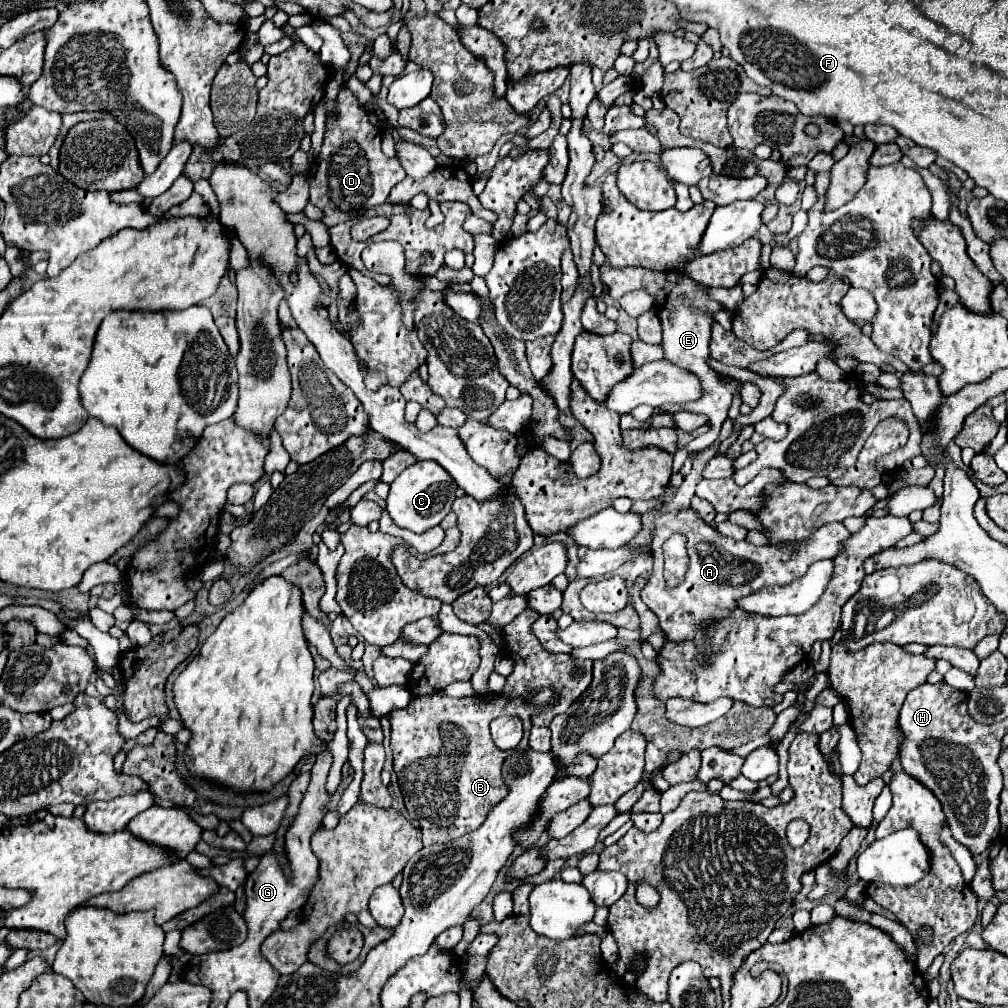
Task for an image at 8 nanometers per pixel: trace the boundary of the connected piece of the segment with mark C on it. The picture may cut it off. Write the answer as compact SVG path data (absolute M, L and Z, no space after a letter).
M417 461L415 465L407 467L393 483L387 497L387 511L395 525L409 529L413 533L423 533L443 521L443 517L451 511L451 503L455 499L457 485L449 479L449 473L431 461Z

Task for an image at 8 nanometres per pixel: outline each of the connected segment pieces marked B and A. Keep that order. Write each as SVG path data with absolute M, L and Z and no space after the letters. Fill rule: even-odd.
M553 687L533 693L533 699L507 699L505 695L475 695L451 699L443 693L433 699L413 699L405 711L391 713L393 767L399 777L403 801L411 819L419 823L423 845L449 843L475 831L487 819L491 807L505 799L507 787L501 779L501 763L513 751L495 747L489 723L499 715L517 715L523 721L523 737L516 751L529 749L531 717L539 709L557 703Z
M655 507L651 513L657 511L661 511L661 515L655 515L653 519L655 529L649 541L653 569L645 589L641 591L641 599L659 617L665 637L673 641L689 639L695 635L697 629L709 627L717 619L723 619L729 611L737 607L735 599L751 595L753 591L773 583L789 583L789 579L797 579L797 575L803 575L809 563L819 559L831 559L831 555L837 553L841 539L847 539L851 535L843 523L829 523L813 531L803 541L791 543L789 547L785 545L755 547L747 541L735 541L731 537L721 535L691 509L667 511L663 507ZM673 533L681 533L687 537L685 547L689 563L685 579L675 587L667 587L661 571L664 564L662 545Z

